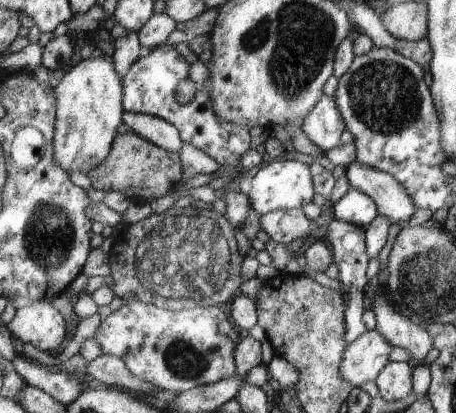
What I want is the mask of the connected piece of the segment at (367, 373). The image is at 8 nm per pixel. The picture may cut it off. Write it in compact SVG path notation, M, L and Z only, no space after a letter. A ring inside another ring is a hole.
M379 330L366 331L360 339L347 346L340 367L344 379L350 381L354 388L366 385L368 381L376 382L390 362L390 352L395 346Z

